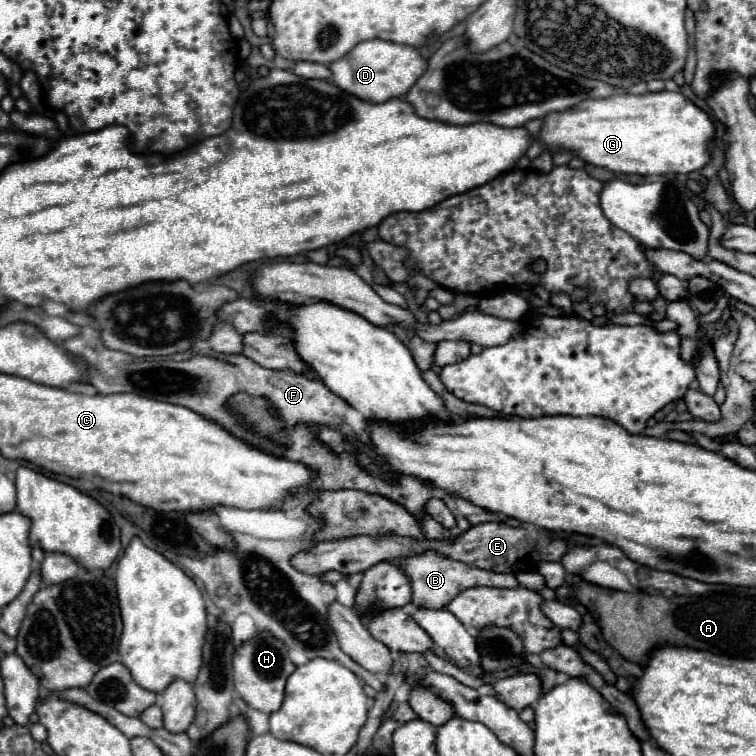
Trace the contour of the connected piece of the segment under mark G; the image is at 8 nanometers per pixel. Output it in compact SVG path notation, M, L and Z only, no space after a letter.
M659 91L645 95L619 93L603 101L583 101L583 105L577 105L575 109L547 115L543 129L539 133L539 141L545 143L551 151L569 149L591 165L605 167L615 173L637 173L643 177L667 173L691 173L703 169L711 161L713 139L715 139L715 123L703 109L699 109L693 101L689 101L685 95L677 91Z

